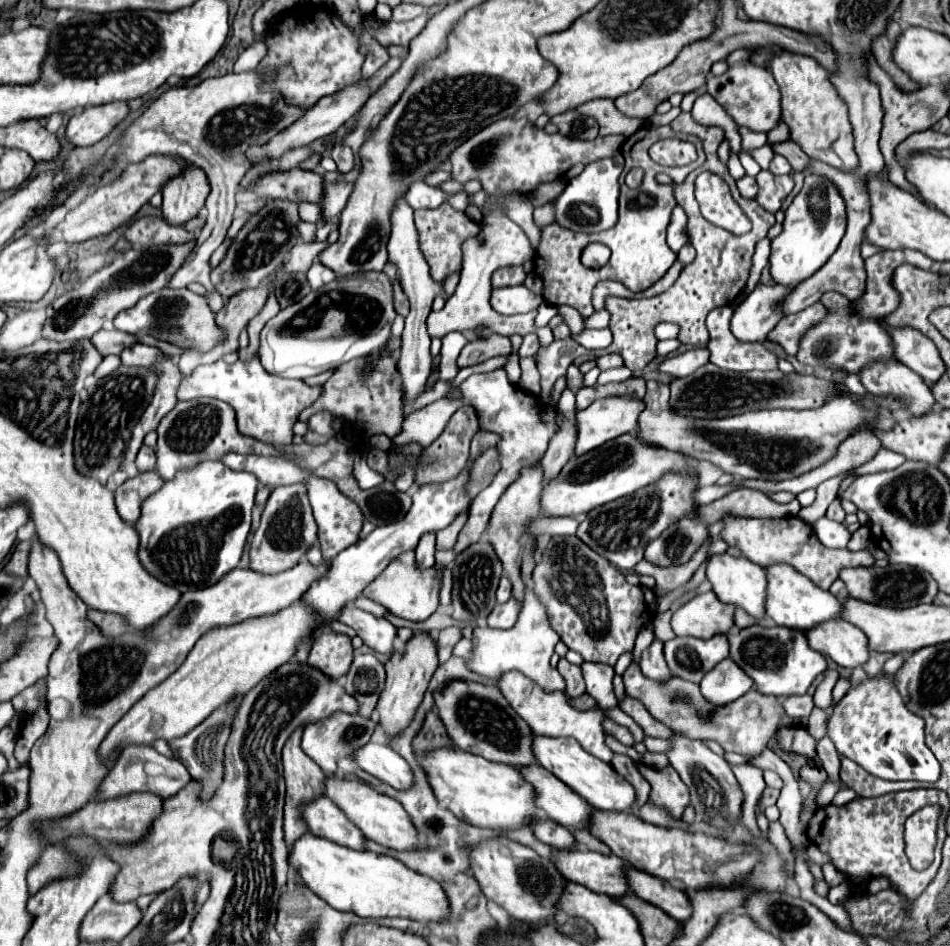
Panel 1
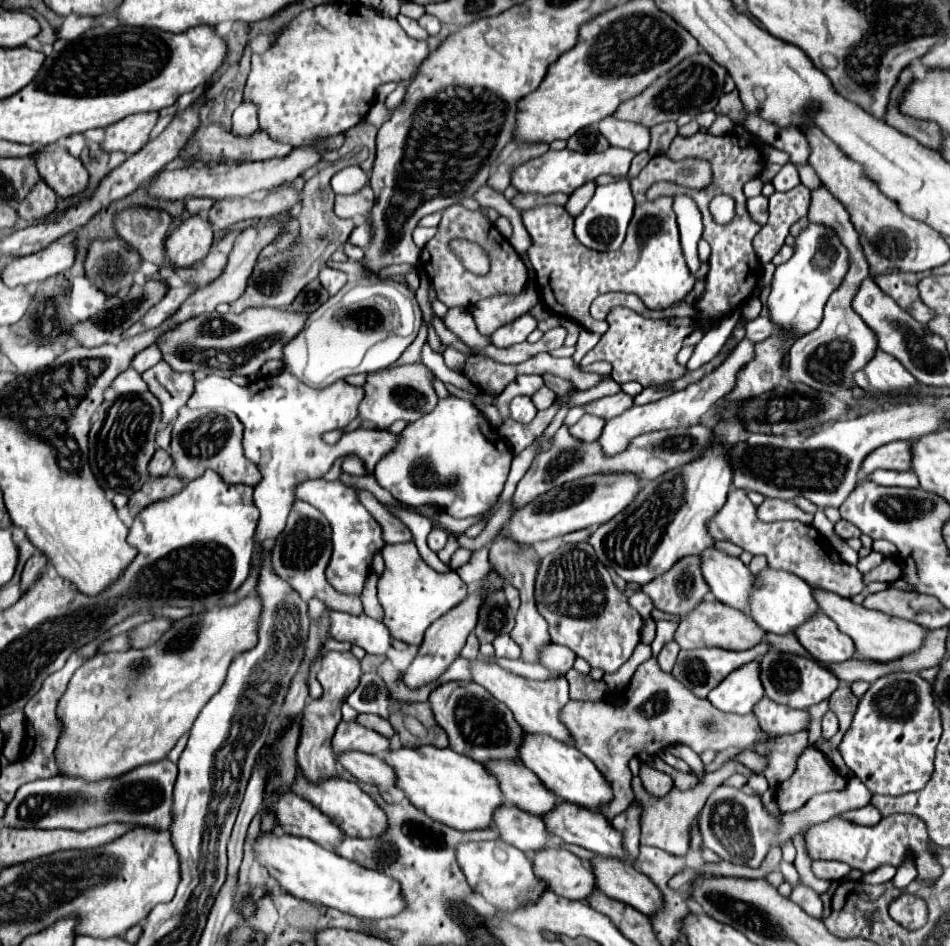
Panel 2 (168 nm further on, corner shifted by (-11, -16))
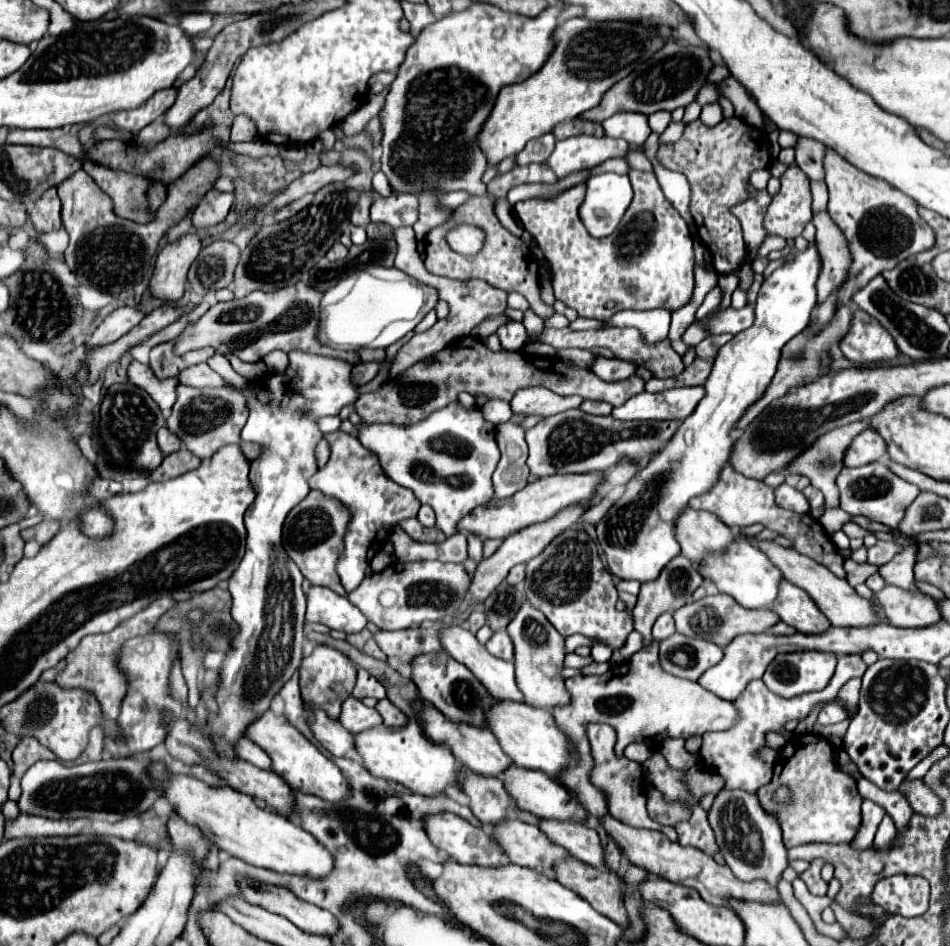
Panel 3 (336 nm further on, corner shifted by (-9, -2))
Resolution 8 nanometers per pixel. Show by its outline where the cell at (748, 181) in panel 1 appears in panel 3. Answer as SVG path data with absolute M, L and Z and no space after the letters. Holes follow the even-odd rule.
M760 190L748 202L742 202L742 204L736 204L736 206L730 208L730 212L742 224L744 242L746 242L748 258L750 260L754 260L758 256L758 248L764 242L764 238L768 236L768 232L764 230L764 210L768 208L768 202L770 200L772 198L768 196L768 192L766 190Z

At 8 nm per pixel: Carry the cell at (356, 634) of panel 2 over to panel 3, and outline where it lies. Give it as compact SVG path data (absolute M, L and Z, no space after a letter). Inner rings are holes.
M310 586L306 598L306 620L310 622L320 622L332 630L342 630L346 634L360 632L368 624L368 618L346 596L338 596L330 588Z

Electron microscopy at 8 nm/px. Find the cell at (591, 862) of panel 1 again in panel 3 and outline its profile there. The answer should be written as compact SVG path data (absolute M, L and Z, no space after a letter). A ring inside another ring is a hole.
M508 818L508 822L494 826L492 838L506 852L508 862L540 868L542 872L550 872L556 862L568 856L568 852L562 846L552 844L538 826L526 824L518 818Z

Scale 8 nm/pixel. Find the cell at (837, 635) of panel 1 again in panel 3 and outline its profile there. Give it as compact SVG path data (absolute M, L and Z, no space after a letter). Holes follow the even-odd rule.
M786 580L780 582L780 594L772 604L772 610L780 616L782 622L804 634L820 634L830 626L828 618L818 610L812 598Z

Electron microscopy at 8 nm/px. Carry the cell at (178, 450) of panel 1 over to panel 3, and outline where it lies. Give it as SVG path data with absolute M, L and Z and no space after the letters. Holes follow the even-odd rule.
M180 384L178 400L172 408L170 418L166 420L166 426L198 458L210 458L216 450L220 450L226 444L240 444L240 448L244 450L244 456L248 460L256 460L260 456L260 446L256 446L254 442L244 442L240 438L240 430L244 428L246 418L248 418L248 404L244 394L240 394L240 390L232 386L194 388L194 386Z

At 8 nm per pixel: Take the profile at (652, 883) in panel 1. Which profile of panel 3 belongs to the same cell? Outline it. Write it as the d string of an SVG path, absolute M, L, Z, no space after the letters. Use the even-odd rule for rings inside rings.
M548 818L538 820L538 826L552 842L564 846L570 856L596 868L604 866L604 852L594 828L576 826L576 822L548 822Z

